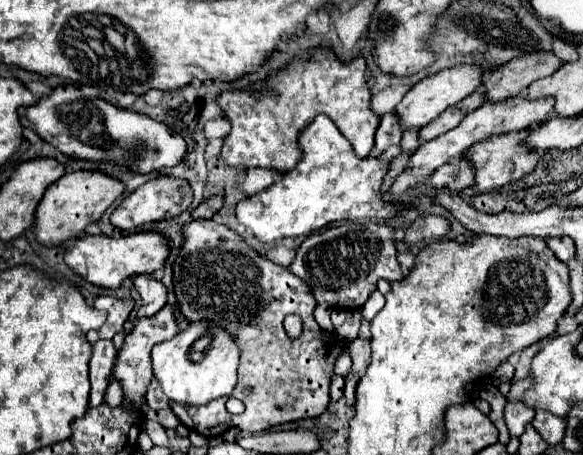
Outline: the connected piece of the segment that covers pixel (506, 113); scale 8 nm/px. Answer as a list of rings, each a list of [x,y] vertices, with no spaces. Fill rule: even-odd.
[[[516,96],[516,98],[510,98],[510,100],[498,102],[498,104],[486,102],[478,110],[466,114],[464,120],[456,128],[448,130],[446,134],[442,134],[442,136],[438,136],[438,138],[434,138],[430,142],[420,144],[420,148],[412,154],[412,158],[408,162],[408,168],[396,178],[396,182],[392,186],[392,192],[394,194],[400,194],[400,192],[408,190],[410,186],[416,186],[418,182],[424,182],[424,178],[432,170],[440,168],[450,158],[462,154],[464,150],[468,150],[470,146],[474,146],[480,140],[486,140],[490,136],[500,136],[500,134],[506,134],[506,132],[524,130],[524,128],[528,128],[532,124],[540,124],[542,120],[548,120],[552,114],[554,114],[554,100],[550,100],[550,96],[546,96],[542,100],[526,100],[526,96]]]

